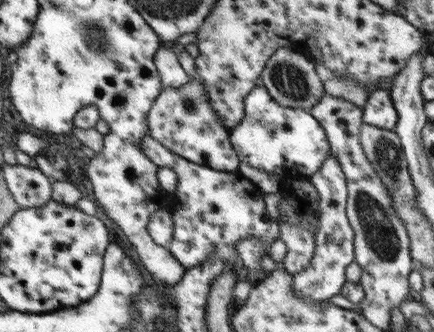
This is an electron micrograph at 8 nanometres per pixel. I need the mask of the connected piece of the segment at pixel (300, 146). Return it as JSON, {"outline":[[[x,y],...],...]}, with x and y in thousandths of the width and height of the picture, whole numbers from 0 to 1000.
{"outline":[[[599,250],[567,289],[562,340],[562,361],[532,386],[528,407],[551,482],[583,506],[615,512],[643,533],[714,536],[765,464],[751,389],[721,343],[643,313]]]}

